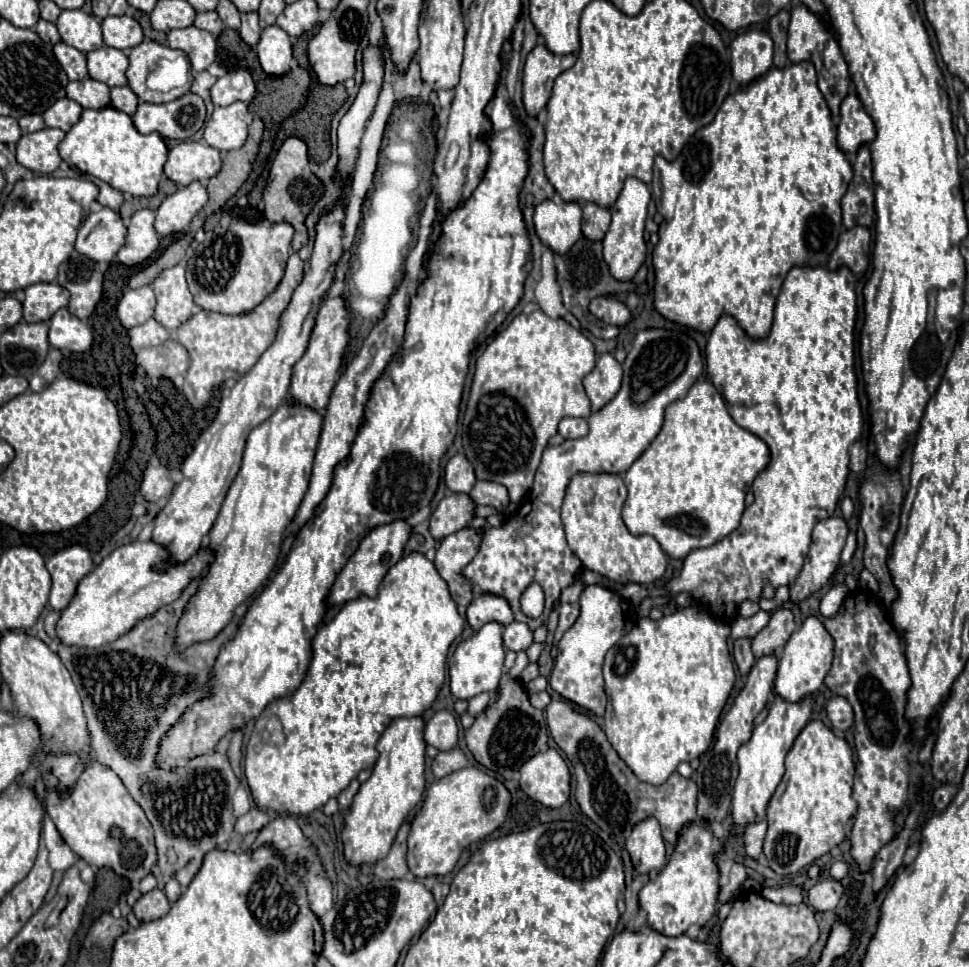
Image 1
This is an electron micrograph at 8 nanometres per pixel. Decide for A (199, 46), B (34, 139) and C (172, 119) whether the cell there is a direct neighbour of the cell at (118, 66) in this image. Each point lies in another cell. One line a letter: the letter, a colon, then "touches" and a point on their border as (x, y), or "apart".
A: apart
B: apart
C: apart

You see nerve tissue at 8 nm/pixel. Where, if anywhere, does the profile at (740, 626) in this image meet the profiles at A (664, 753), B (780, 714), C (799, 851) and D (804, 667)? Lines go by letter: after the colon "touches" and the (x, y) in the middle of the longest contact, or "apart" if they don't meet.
A: touches (730, 632)
B: apart
C: apart
D: apart

